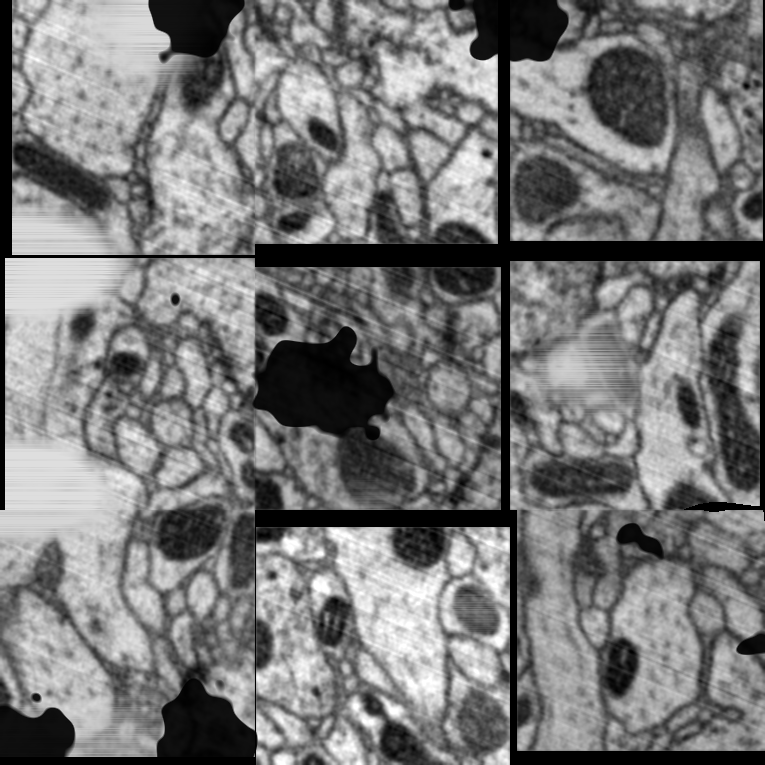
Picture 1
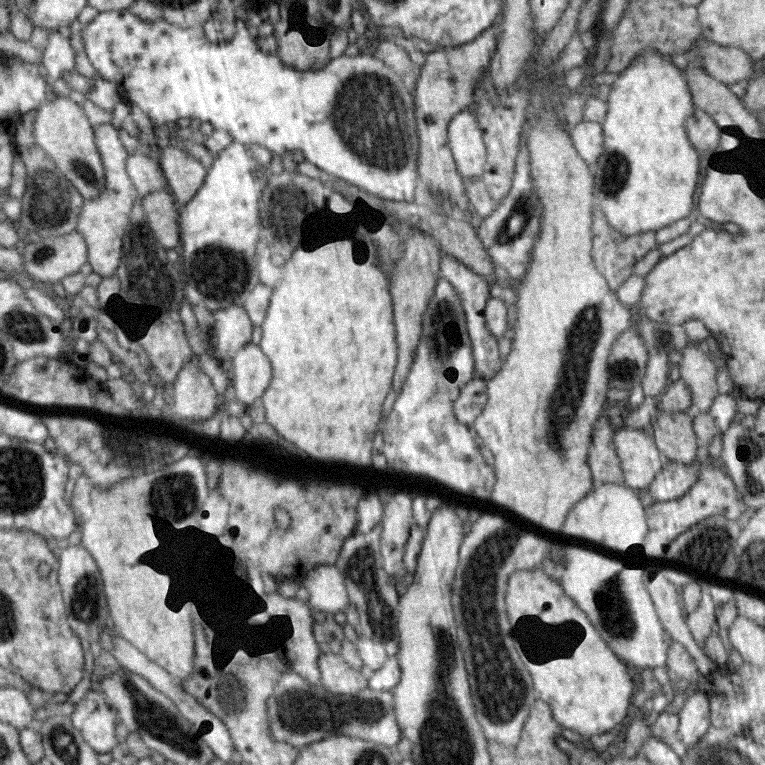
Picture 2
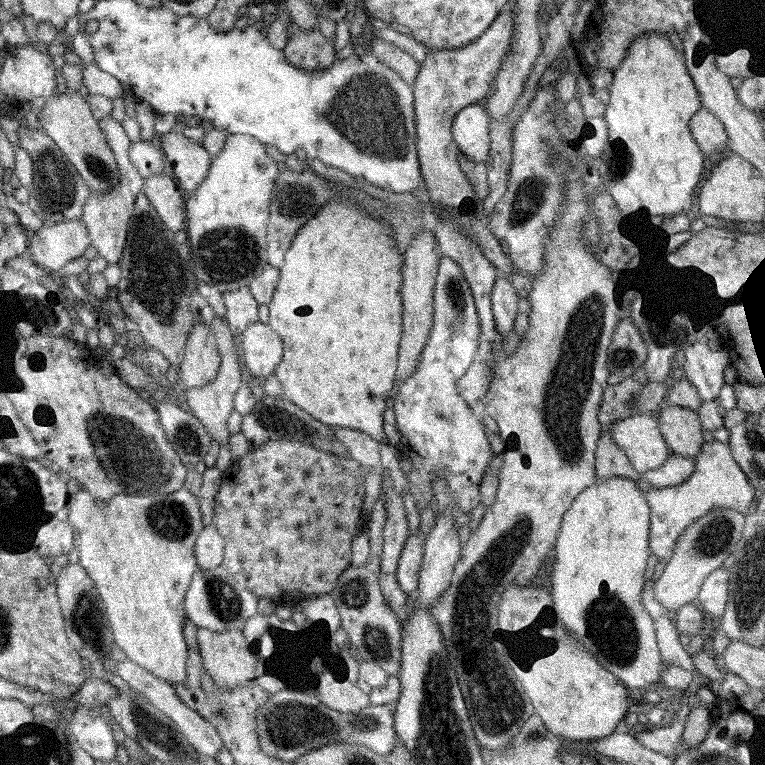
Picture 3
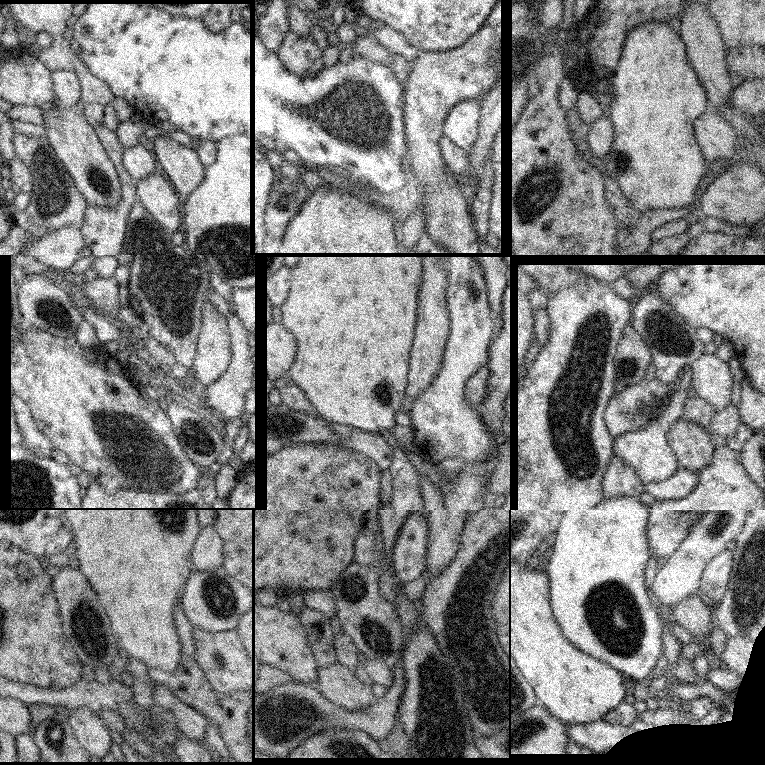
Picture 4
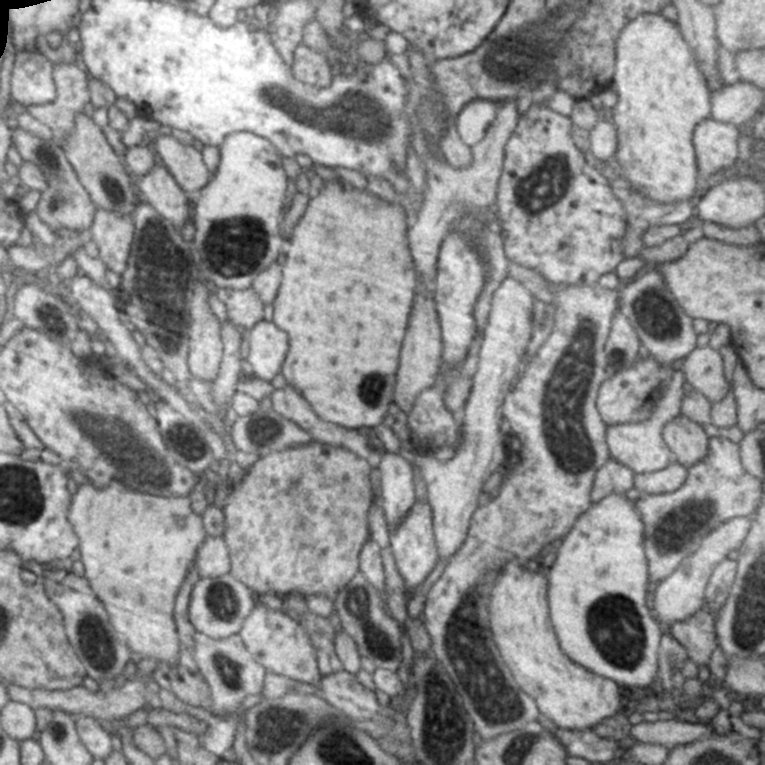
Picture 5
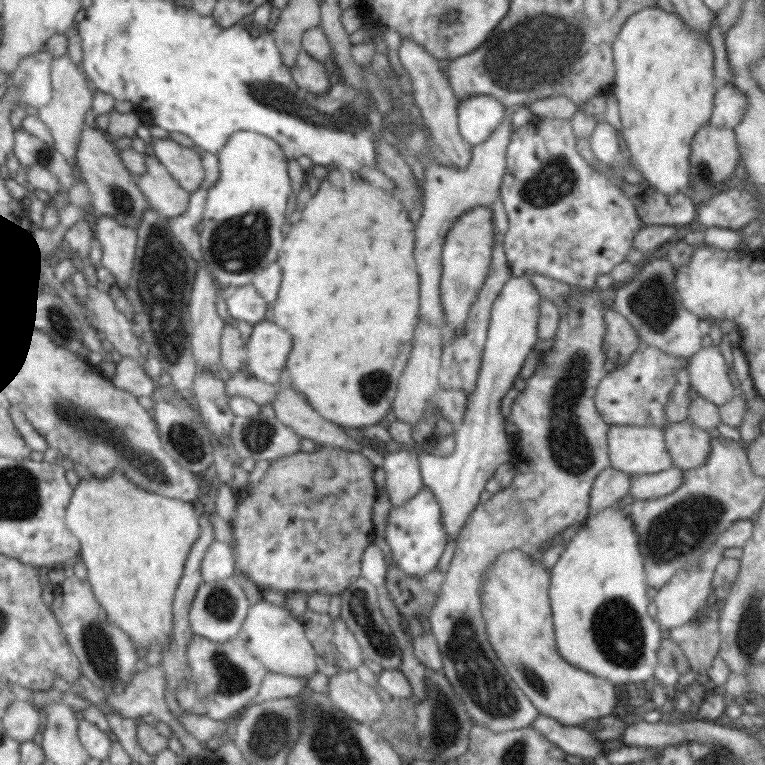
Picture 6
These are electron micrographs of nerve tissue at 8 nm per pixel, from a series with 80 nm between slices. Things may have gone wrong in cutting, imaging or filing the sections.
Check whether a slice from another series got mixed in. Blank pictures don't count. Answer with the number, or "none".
none

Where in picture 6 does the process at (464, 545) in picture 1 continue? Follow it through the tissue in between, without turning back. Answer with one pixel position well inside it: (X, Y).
(218, 563)

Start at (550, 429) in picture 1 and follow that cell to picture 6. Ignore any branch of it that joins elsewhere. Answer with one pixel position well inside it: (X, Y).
(275, 637)

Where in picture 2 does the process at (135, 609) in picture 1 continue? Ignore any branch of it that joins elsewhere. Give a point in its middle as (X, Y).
(670, 608)

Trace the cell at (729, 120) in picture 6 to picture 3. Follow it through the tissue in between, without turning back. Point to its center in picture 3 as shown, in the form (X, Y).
(756, 93)

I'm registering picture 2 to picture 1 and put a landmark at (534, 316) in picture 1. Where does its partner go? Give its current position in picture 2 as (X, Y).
(294, 534)

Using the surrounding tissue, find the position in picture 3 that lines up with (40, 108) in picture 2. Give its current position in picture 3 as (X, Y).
(44, 94)

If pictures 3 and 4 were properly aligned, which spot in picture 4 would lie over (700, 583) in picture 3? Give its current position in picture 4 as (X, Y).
(700, 571)

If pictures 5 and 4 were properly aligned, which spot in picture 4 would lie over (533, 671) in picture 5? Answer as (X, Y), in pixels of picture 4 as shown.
(533, 659)

